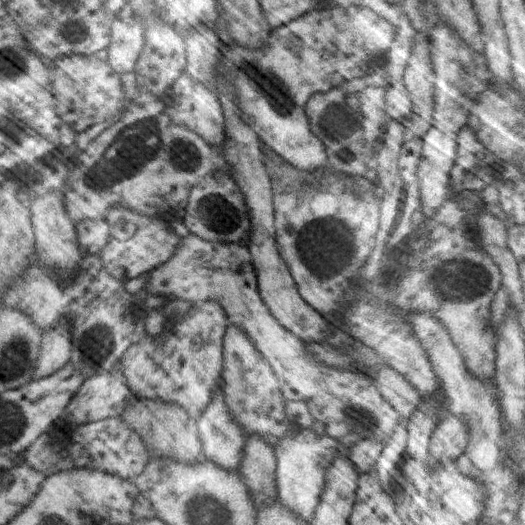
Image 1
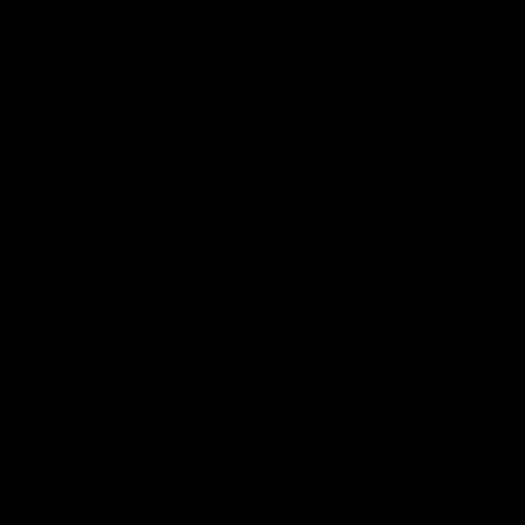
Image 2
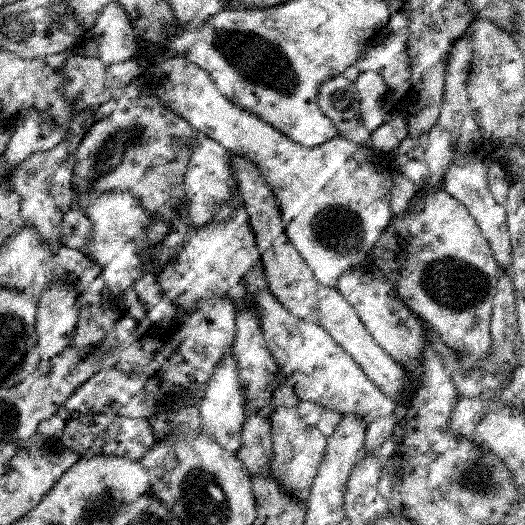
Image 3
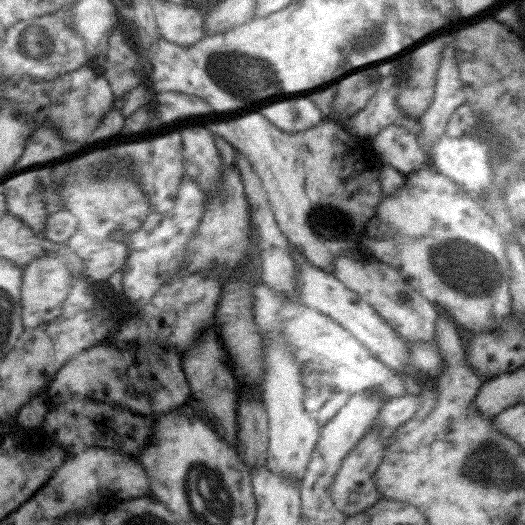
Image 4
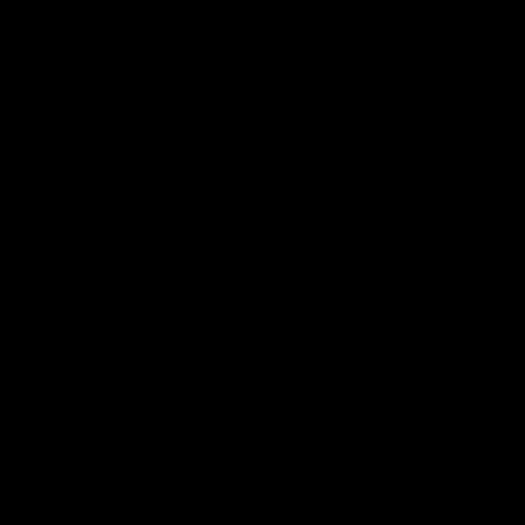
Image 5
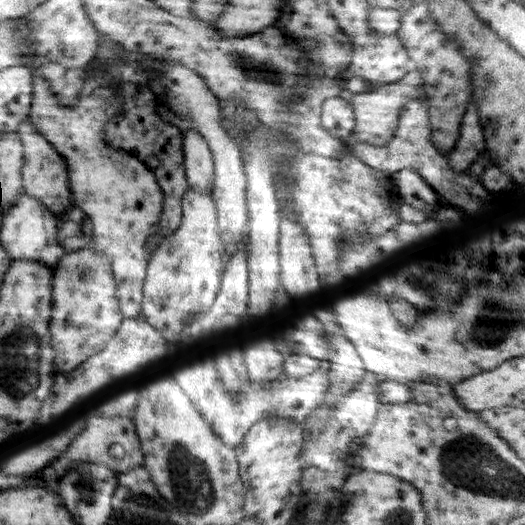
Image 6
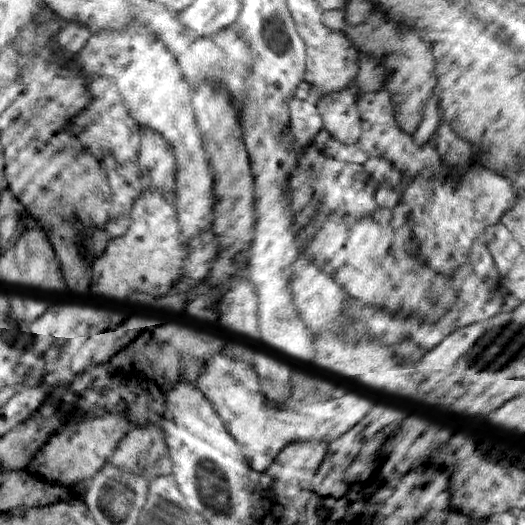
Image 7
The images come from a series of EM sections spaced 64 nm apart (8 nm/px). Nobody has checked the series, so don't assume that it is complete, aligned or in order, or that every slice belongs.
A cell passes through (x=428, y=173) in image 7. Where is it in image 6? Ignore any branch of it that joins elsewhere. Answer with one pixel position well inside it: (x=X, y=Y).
(x=412, y=148)

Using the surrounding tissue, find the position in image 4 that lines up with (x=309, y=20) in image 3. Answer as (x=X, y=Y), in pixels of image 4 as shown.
(x=296, y=21)

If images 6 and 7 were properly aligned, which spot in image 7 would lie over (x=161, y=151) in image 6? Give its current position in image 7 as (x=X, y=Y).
(x=119, y=150)

